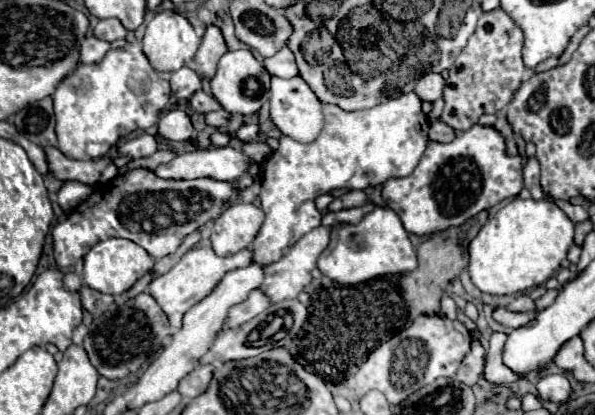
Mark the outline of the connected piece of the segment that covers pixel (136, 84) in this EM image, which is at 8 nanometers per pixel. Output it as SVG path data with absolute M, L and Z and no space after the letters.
M125 48L109 50L101 62L79 64L55 90L57 148L75 160L101 158L119 138L137 128L147 130L157 124L161 110L169 102L169 74L151 68L143 52L131 54Z

